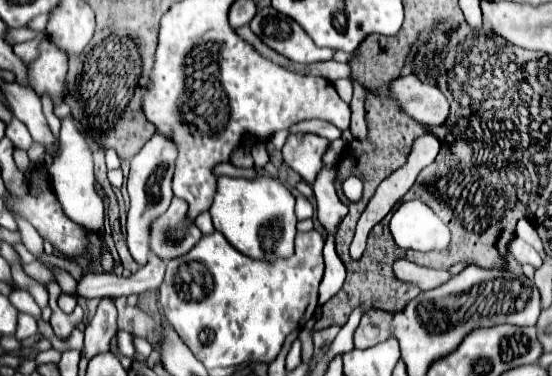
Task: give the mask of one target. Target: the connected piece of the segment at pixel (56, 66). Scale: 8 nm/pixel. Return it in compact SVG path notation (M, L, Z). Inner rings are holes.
M42 41L40 43L40 57L32 63L28 63L30 69L30 81L32 87L36 89L38 95L50 93L54 103L64 101L62 97L62 87L66 81L66 71L68 71L68 59L60 49L50 43Z

